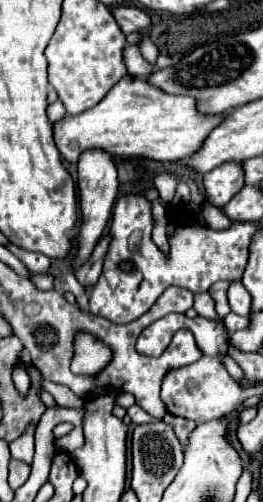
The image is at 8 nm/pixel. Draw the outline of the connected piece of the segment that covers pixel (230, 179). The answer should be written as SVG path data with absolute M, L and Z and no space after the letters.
M222 163L214 171L204 175L204 187L208 201L216 207L224 207L234 193L244 187L242 163Z

